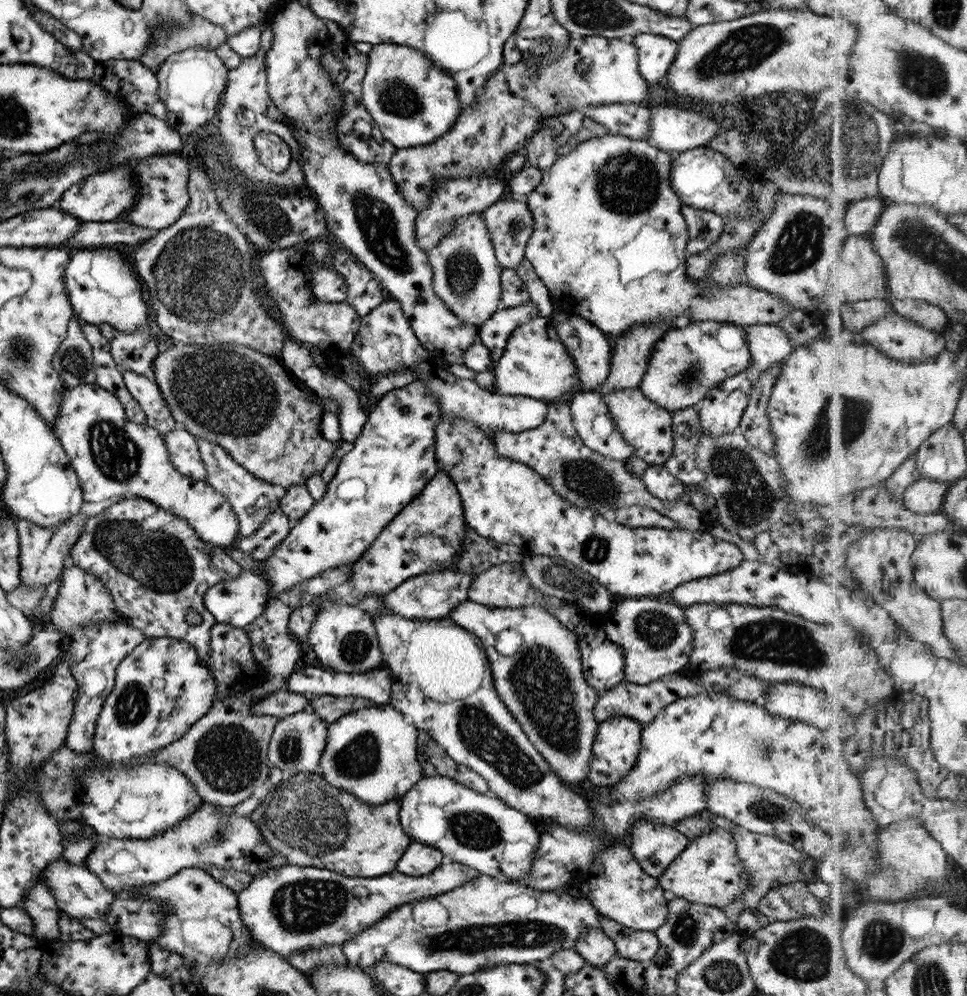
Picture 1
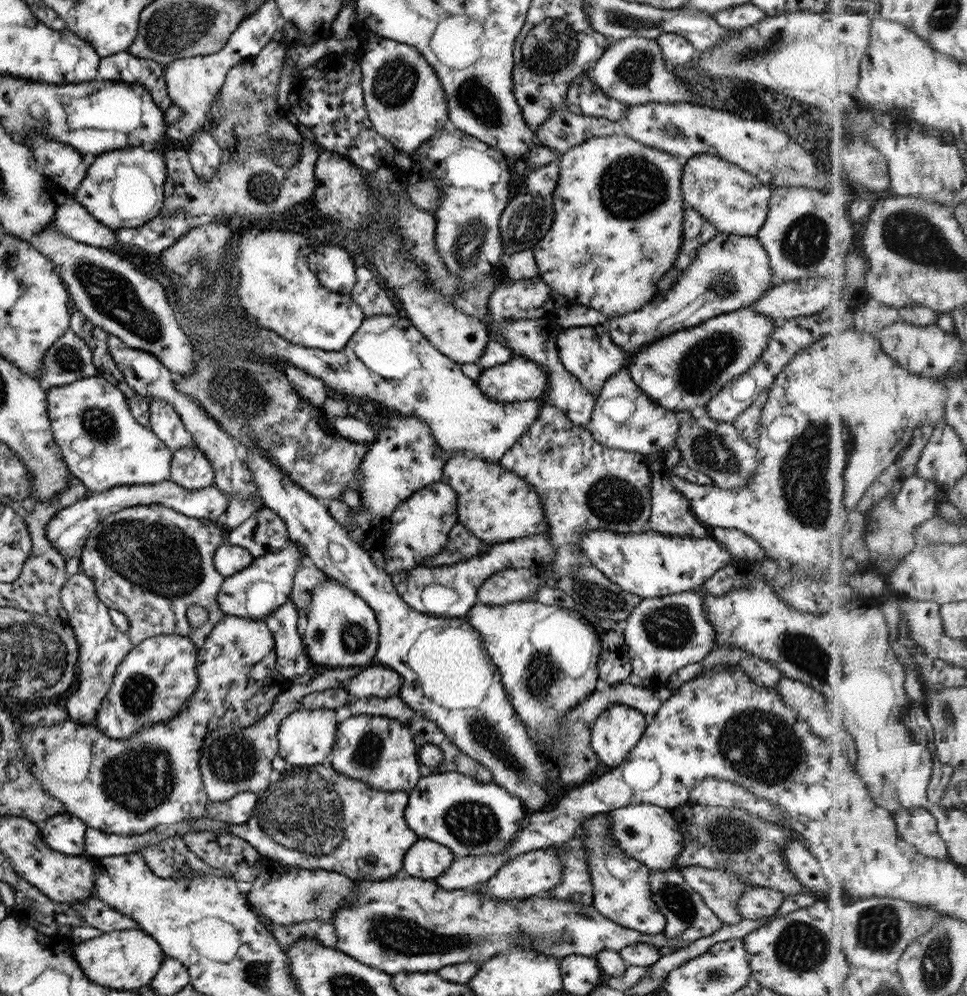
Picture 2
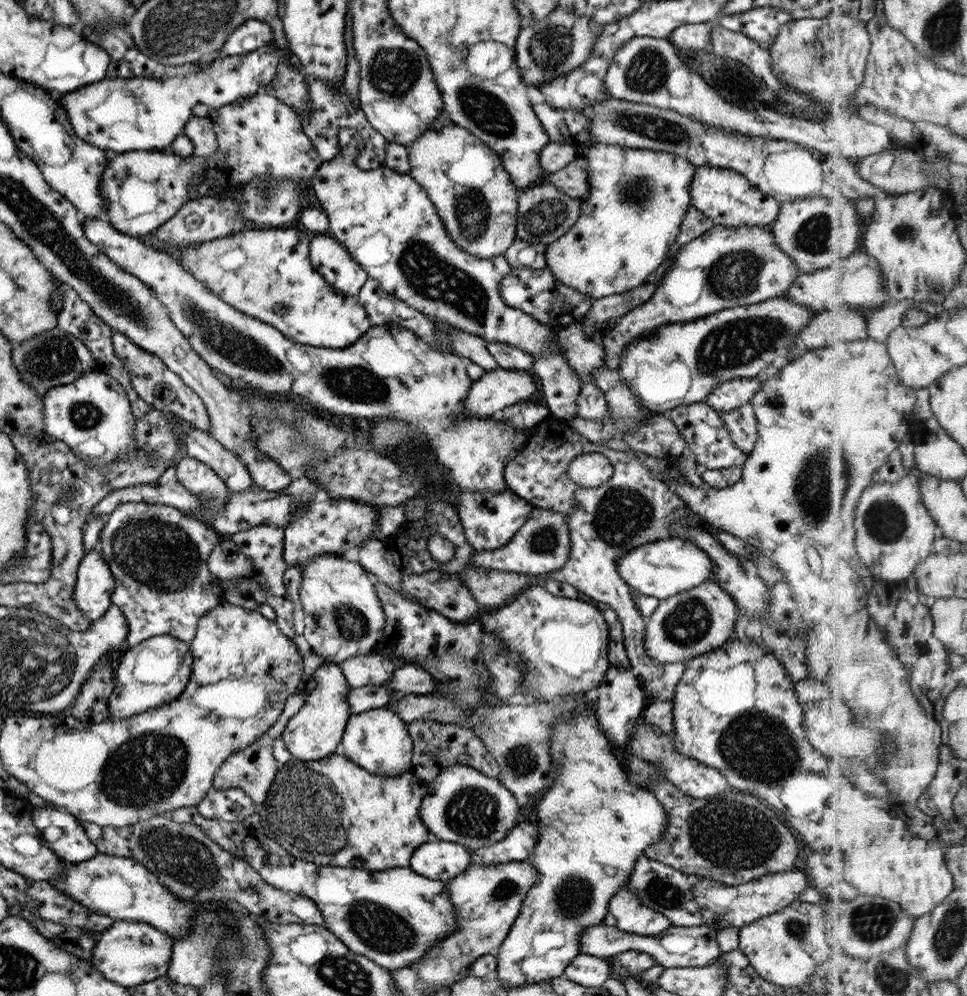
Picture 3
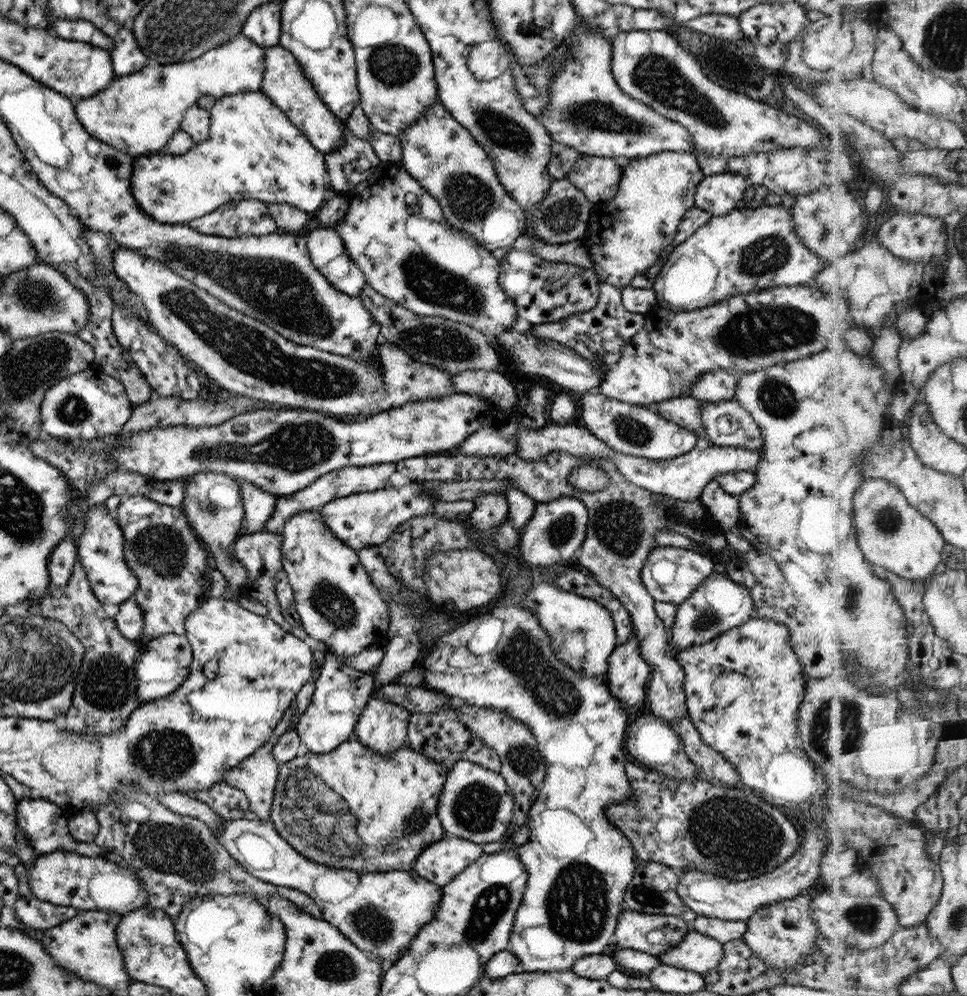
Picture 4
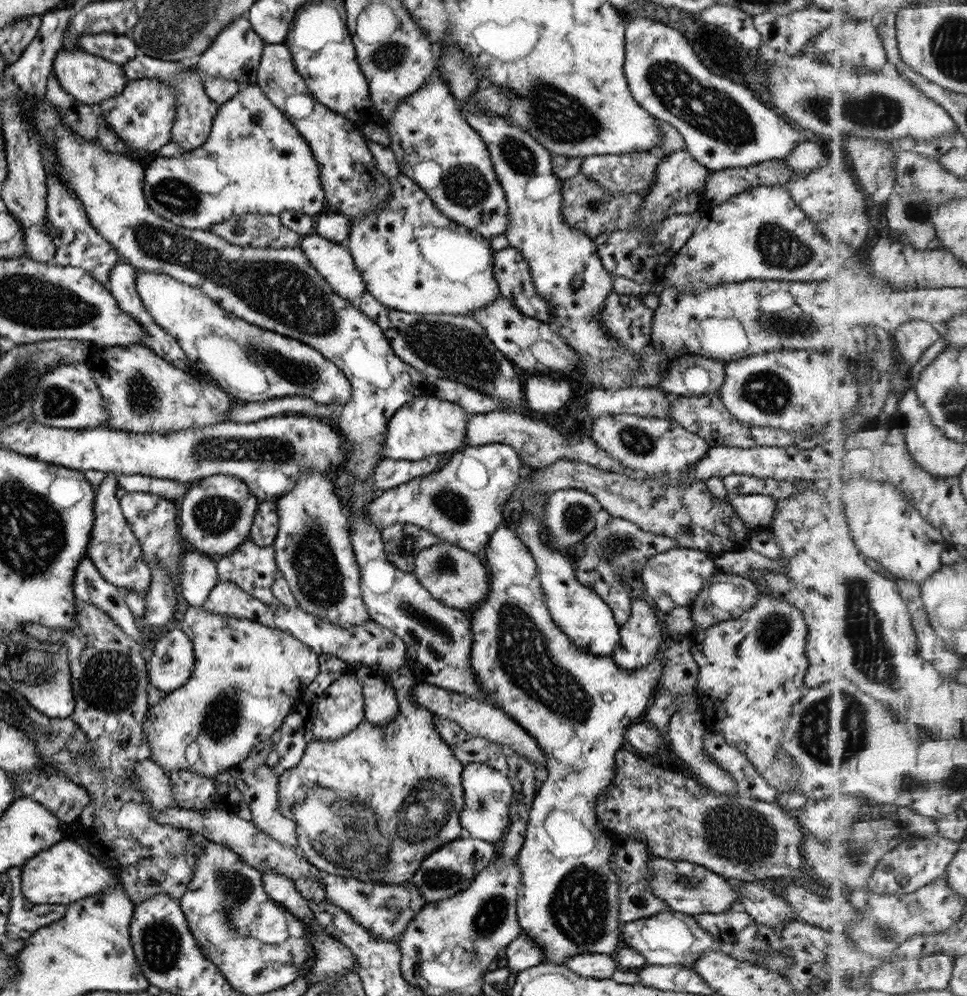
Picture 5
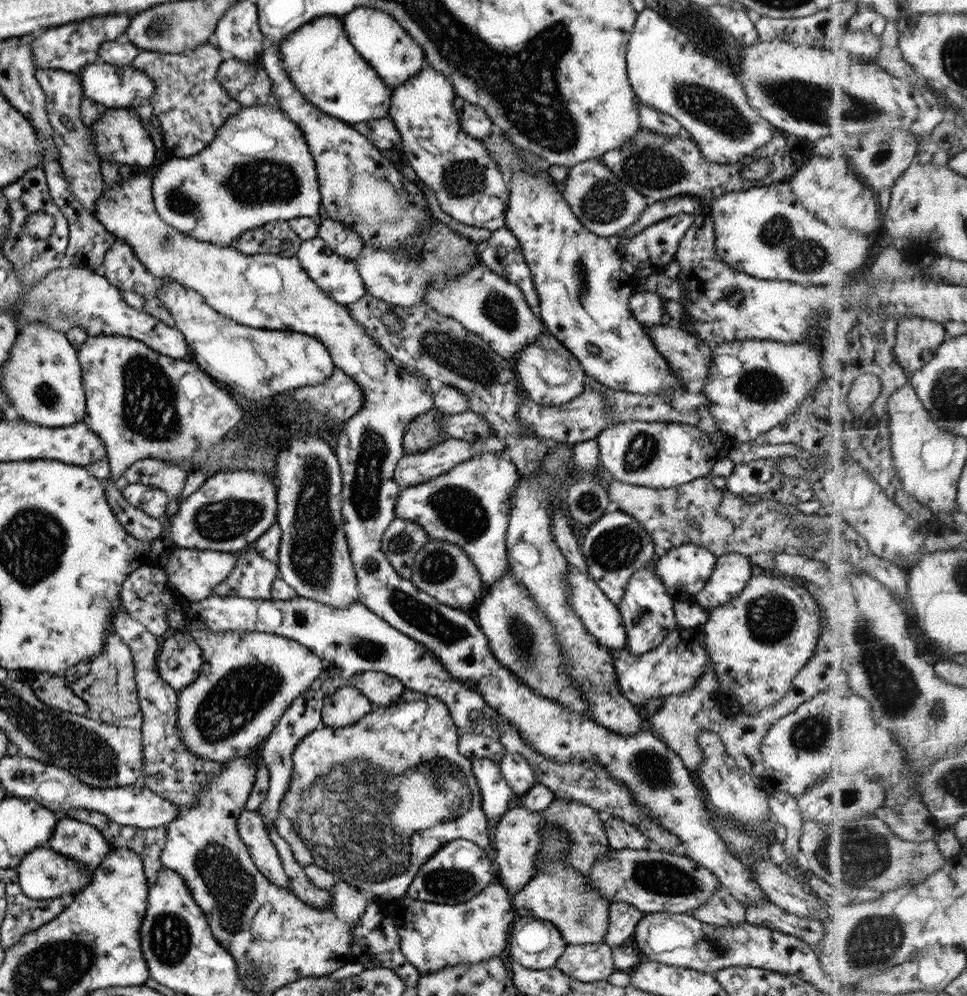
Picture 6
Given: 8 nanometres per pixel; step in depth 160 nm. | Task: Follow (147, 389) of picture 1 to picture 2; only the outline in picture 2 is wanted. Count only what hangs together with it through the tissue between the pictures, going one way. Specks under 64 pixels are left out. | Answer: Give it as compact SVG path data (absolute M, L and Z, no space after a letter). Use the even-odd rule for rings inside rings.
M155 397L148 402L147 427L167 445L171 452L181 447L197 449L175 409L163 399Z

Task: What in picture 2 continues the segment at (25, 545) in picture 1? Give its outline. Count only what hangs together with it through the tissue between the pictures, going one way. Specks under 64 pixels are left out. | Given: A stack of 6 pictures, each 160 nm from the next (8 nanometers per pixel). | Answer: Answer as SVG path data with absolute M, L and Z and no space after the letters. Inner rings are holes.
M164 480L159 484L141 484L131 486L113 486L113 489L92 494L85 499L76 500L69 506L61 508L44 524L44 535L50 545L61 555L65 561L77 556L80 548L85 544L91 529L109 513L117 512L122 508L133 505L148 505L159 503L171 510L180 512L188 517L209 519L213 524L223 519L226 509L225 495L217 491L217 486L211 484L209 488L189 491L174 482Z

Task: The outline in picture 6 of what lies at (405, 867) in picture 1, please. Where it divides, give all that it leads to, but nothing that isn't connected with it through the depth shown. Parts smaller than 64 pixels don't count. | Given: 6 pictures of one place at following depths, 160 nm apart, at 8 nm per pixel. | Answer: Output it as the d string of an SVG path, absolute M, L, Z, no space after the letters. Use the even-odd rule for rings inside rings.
M456 839L434 852L420 867L409 883L404 896L433 904L454 905L467 902L482 888L496 879L491 854L473 842Z

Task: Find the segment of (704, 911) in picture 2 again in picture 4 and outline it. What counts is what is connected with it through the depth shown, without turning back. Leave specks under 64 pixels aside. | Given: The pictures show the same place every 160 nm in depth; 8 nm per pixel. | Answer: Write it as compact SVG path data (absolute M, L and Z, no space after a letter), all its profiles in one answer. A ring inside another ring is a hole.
M639 861L632 880L626 886L623 893L623 910L632 910L640 913L665 914L677 916L681 920L691 924L696 914L681 902L677 896L676 886L679 872L659 863L651 861Z

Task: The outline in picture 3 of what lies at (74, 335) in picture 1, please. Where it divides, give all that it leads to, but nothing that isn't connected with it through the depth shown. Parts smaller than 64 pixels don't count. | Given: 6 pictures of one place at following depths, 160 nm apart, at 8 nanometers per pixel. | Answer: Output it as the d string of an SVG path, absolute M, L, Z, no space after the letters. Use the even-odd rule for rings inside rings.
M57 326L21 342L11 352L11 361L15 365L23 382L34 388L41 397L49 388L69 384L76 378L92 370L93 358L80 340Z

